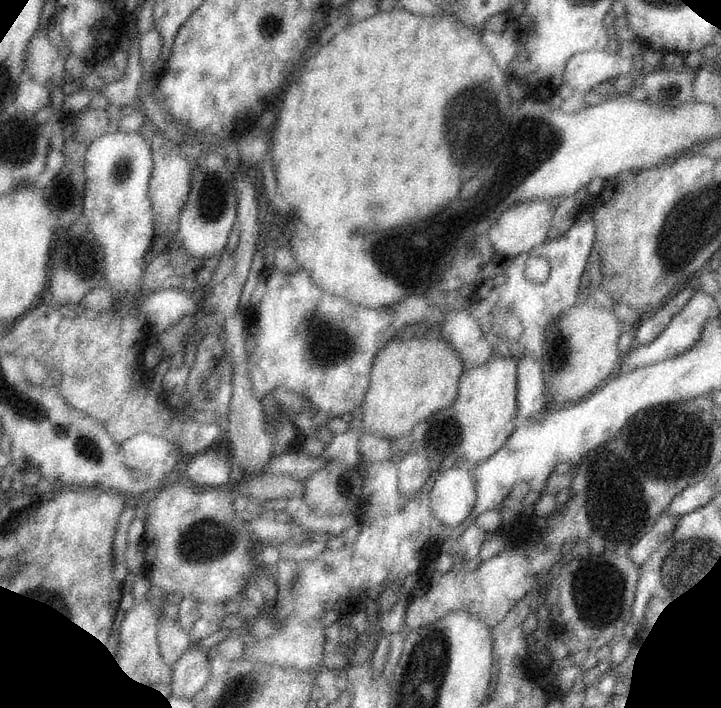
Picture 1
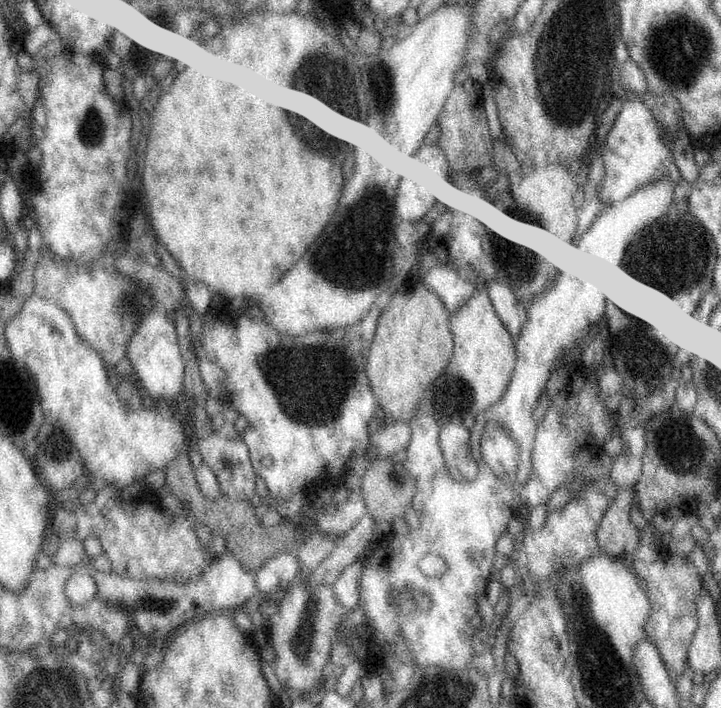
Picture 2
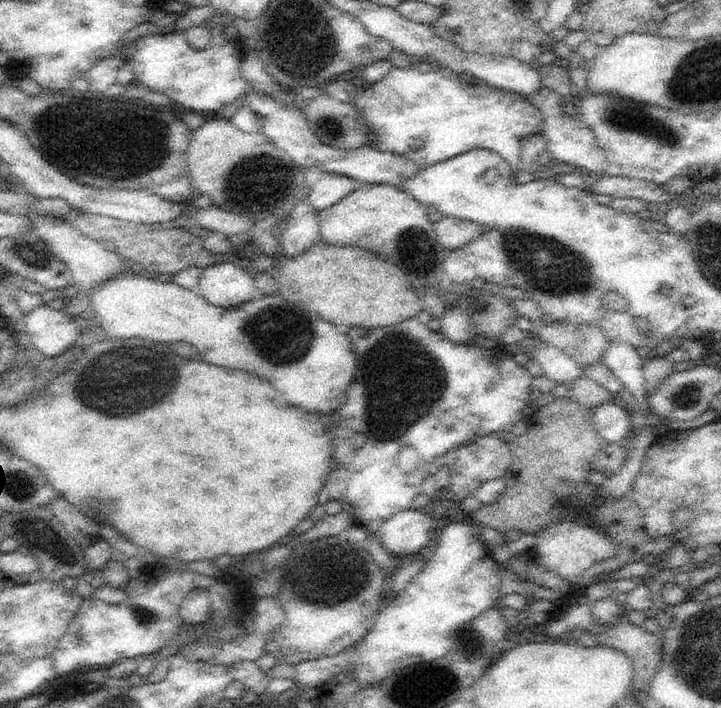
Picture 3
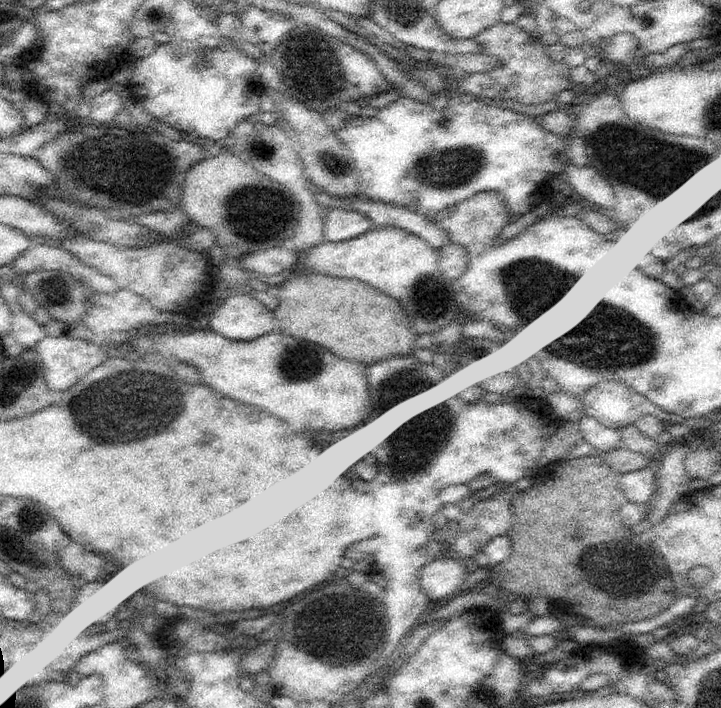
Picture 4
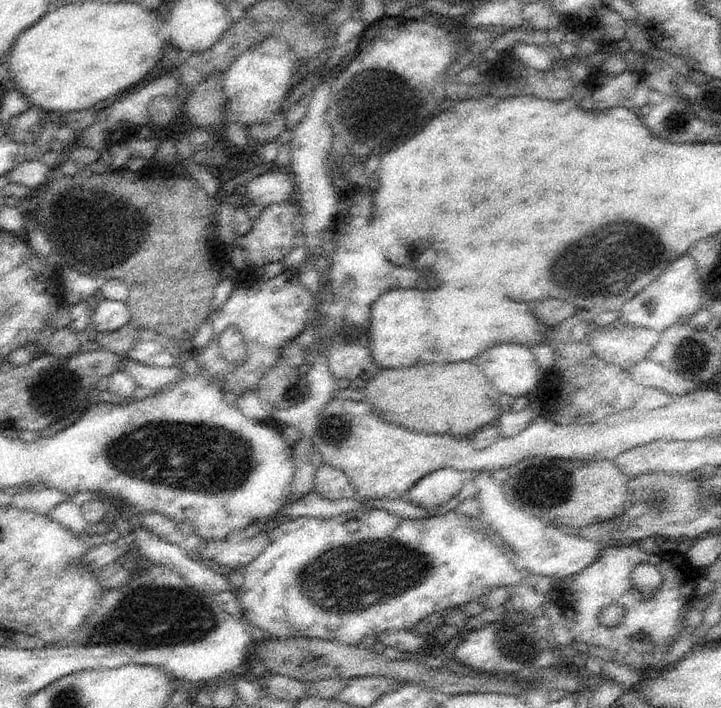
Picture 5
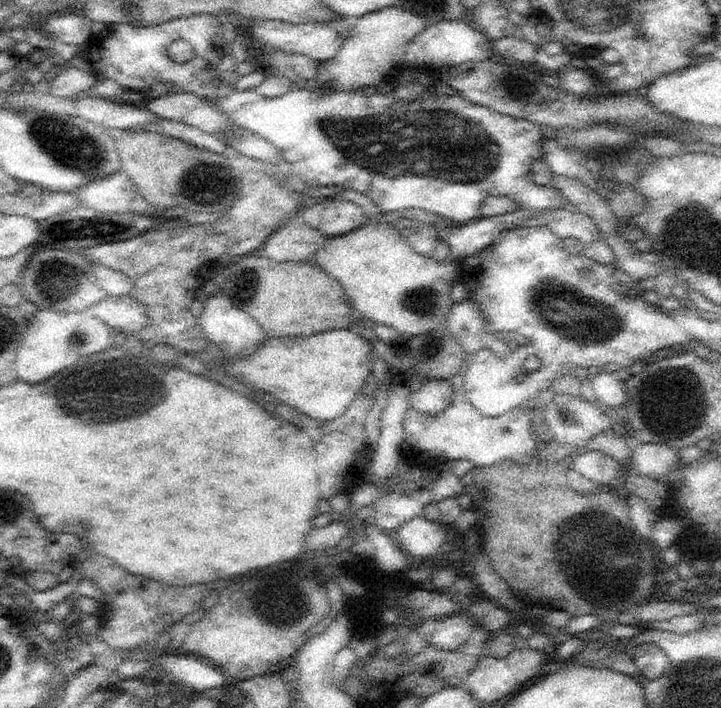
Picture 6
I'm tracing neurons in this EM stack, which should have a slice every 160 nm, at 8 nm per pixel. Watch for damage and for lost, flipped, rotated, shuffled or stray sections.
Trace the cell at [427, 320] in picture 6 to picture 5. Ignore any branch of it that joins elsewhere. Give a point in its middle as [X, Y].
[381, 461]

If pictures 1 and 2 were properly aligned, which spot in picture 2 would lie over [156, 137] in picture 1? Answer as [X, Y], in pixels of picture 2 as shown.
[63, 294]

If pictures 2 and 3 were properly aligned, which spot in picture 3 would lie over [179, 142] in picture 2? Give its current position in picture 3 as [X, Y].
[167, 520]

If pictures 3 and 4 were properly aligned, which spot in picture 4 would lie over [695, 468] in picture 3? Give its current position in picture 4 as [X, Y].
[716, 528]

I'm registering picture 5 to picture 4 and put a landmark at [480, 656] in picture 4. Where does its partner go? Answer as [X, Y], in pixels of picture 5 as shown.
[227, 114]

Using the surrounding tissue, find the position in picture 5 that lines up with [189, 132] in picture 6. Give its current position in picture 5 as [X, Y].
[586, 533]

